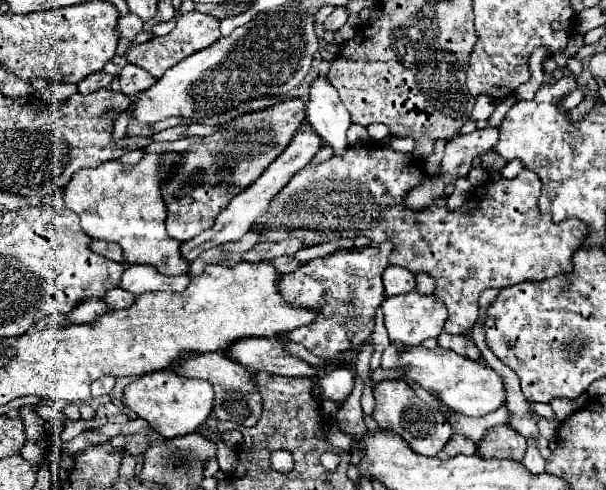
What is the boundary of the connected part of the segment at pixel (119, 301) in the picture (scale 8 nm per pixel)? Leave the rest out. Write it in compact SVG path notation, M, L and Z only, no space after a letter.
M113 288L107 290L105 296L101 298L109 308L127 308L127 304L131 304L135 300L135 296L131 292L125 292L121 288Z

